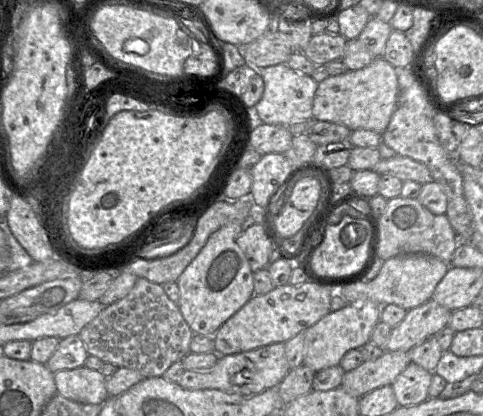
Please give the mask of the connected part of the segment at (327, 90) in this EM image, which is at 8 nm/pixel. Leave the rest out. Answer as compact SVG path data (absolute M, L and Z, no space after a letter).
M375 58L368 66L360 70L329 76L319 82L313 99L312 115L317 120L337 123L351 131L358 129L371 130L382 136L396 109L397 96L398 81L395 68L383 58Z

